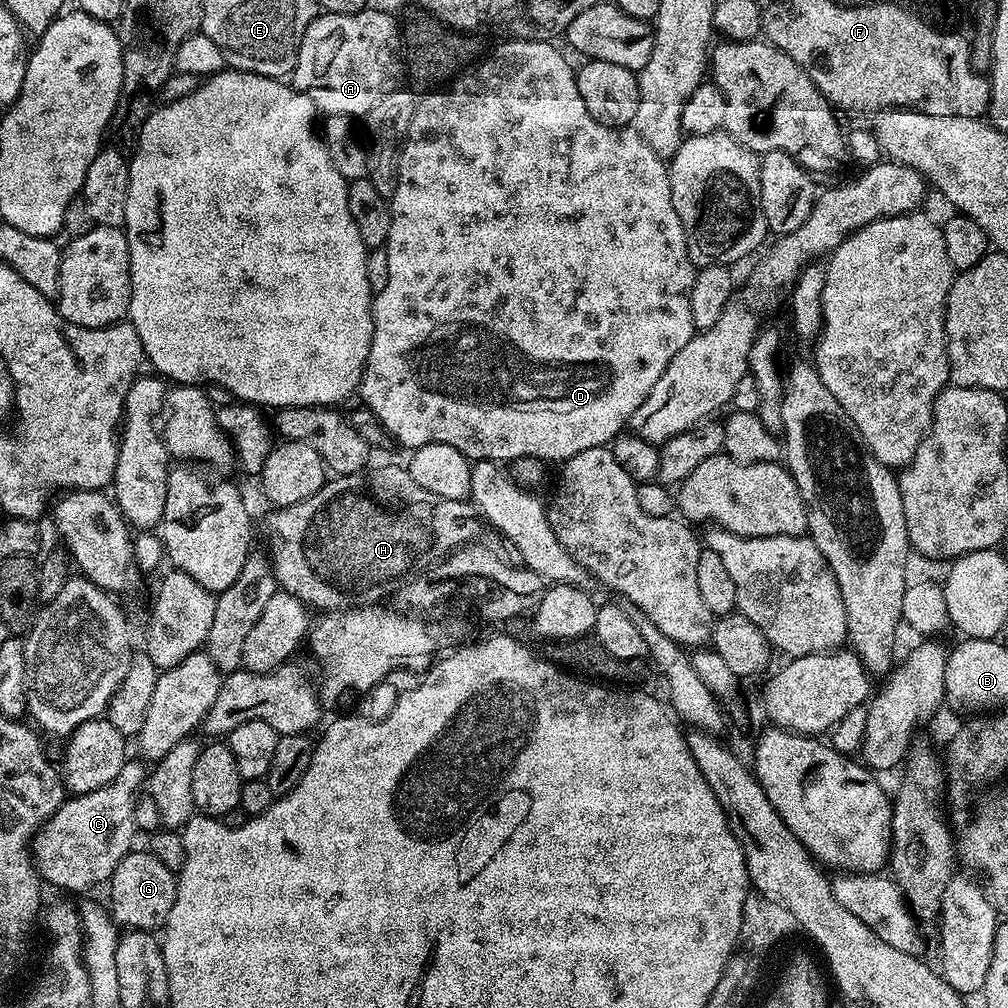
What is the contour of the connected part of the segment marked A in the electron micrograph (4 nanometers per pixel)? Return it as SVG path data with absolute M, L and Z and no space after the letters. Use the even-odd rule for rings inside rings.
M372 11L358 14L326 12L318 14L310 26L306 26L290 83L299 92L307 94L321 113L367 117L368 111L401 83L402 32L397 17L395 20L388 12Z

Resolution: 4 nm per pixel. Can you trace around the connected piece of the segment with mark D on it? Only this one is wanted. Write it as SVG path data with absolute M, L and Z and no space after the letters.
M527 38L527 39L528 39L528 40L508 40L508 41L506 41L506 42L505 42L505 44L500 44L500 45L498 45L498 46L497 46L497 48L496 48L496 49L494 49L494 50L493 50L493 52L492 52L492 53L490 53L490 54L489 54L489 56L488 56L488 53L487 53L487 55L485 55L485 56L484 56L484 57L483 57L483 59L481 59L481 60L480 60L480 61L479 61L479 63L477 63L477 64L476 64L476 65L475 65L475 67L473 67L473 68L472 68L472 69L471 69L471 70L468 70L468 71L465 71L465 72L464 72L464 73L463 73L463 74L461 74L461 75L459 75L459 76L457 76L457 77L455 77L455 79L453 79L453 80L452 80L452 81L451 81L451 83L449 83L449 84L448 84L448 85L447 85L447 86L444 86L444 87L441 87L441 88L440 88L440 89L439 89L439 90L428 90L428 91L425 91L425 92L424 92L424 93L423 93L423 95L421 95L421 96L420 96L420 97L419 97L419 99L417 99L417 102L416 102L416 109L415 109L415 110L414 110L414 118L413 118L413 119L412 119L412 121L411 121L411 122L410 122L410 130L409 130L409 131L408 131L408 134L407 134L407 136L405 136L405 138L404 138L404 143L403 143L403 145L402 145L402 147L401 147L401 149L400 149L400 173L399 173L399 174L398 174L398 186L397 186L397 187L396 187L396 189L395 189L395 190L394 190L394 194L393 194L393 195L392 195L392 197L390 197L390 207L391 207L391 209L392 209L392 221L391 221L391 222L390 222L390 234L389 234L389 235L388 235L388 243L387 243L387 245L386 245L386 247L387 247L387 249L388 249L388 281L387 281L387 282L386 282L386 286L382 286L382 287L381 287L381 288L380 288L380 289L379 289L379 290L378 290L378 291L377 291L377 292L376 292L376 293L375 293L375 296L374 296L374 299L373 299L373 301L372 301L372 345L371 345L371 346L370 346L370 354L369 354L369 355L368 355L368 361L367 361L367 362L366 362L366 366L365 366L365 367L364 367L364 373L363 373L363 374L362 374L362 378L361 378L361 379L360 379L360 386L359 386L359 389L358 389L358 396L361 396L361 398L362 398L362 399L364 399L364 400L361 400L361 401L362 401L362 404L363 404L363 407L366 407L366 408L369 408L369 410L371 410L371 411L372 411L372 412L373 412L373 413L374 413L374 415L376 415L376 416L377 416L377 418L378 418L378 419L379 419L379 420L380 420L380 422L381 422L381 425L382 425L382 426L383 426L383 427L384 427L384 428L385 428L385 430L386 430L386 432L387 432L387 433L388 433L388 435L389 435L389 436L390 436L390 437L392 437L392 438L394 438L394 440L395 440L395 443L396 443L396 444L397 444L397 442L398 442L398 443L400 443L400 444L401 444L401 446L402 446L402 447L404 447L404 448L408 448L408 449L407 449L407 450L415 450L415 449L418 449L418 448L421 448L421 447L422 447L422 446L426 446L426 445L427 445L427 444L433 444L433 443L434 443L434 442L442 442L442 443L443 443L443 444L445 444L445 445L446 445L446 446L454 446L454 450L458 450L458 451L459 451L459 452L461 452L461 454L462 454L462 455L463 455L463 456L467 456L467 457L468 457L468 459L469 459L469 460L471 460L471 461L473 461L473 462L477 462L477 461L495 461L495 462L505 462L505 461L504 461L504 460L506 460L506 462L513 462L513 461L516 461L516 460L518 460L518 459L524 459L524 458L534 458L534 459L538 459L538 460L540 460L540 461L543 461L543 462L550 462L550 460L556 460L556 461L555 461L555 462L563 462L563 461L566 461L566 460L569 460L569 458L571 458L571 457L572 457L572 456L573 456L573 455L574 455L574 454L582 454L582 450L590 450L590 449L591 449L591 448L603 448L603 447L605 447L605 446L608 446L608 445L611 445L611 443L612 443L612 441L613 441L613 440L615 440L615 439L616 439L616 437L617 437L617 436L619 436L619 435L621 435L621 433L623 433L623 432L624 432L624 431L625 431L625 429L627 429L627 428L628 428L628 427L629 427L629 424L630 424L630 421L631 421L631 418L632 418L632 415L633 415L633 414L634 414L634 410L638 410L638 406L642 406L642 402L646 402L646 398L647 398L647 397L648 397L648 396L649 396L649 394L650 394L650 393L652 393L652 391L653 391L653 390L654 390L654 382L658 382L658 378L662 378L662 374L663 374L663 373L664 373L664 371L665 371L665 370L666 370L666 366L670 366L670 362L671 362L671 361L672 361L672 359L673 359L673 358L674 358L674 354L678 354L678 350L682 350L682 346L686 346L686 342L690 342L690 338L691 338L691 337L692 337L692 335L693 335L693 334L694 334L694 329L693 329L693 327L692 327L692 318L691 318L691 310L690 310L690 290L691 290L691 289L692 289L692 287L693 287L693 286L694 286L694 278L695 278L695 277L696 277L696 273L697 273L697 269L696 269L696 268L695 268L695 267L694 267L694 265L693 265L693 262L692 262L692 259L691 259L691 258L690 258L690 254L689 254L689 253L688 253L688 247L687 247L687 246L686 246L686 234L685 234L685 233L684 233L684 231L683 231L683 230L682 230L682 222L681 222L681 221L680 221L680 219L679 219L679 218L678 218L678 210L674 210L674 198L673 198L673 197L672 197L672 195L671 195L671 194L670 194L670 178L669 178L669 177L668 177L668 164L667 164L667 163L666 163L666 160L665 160L665 157L662 157L662 156L659 156L659 155L658 155L658 154L654 154L654 150L650 150L650 146L646 146L646 142L645 142L645 141L644 141L644 139L643 139L643 138L642 138L642 137L640 137L640 135L639 135L639 134L638 134L638 133L637 133L637 132L636 132L636 130L635 130L635 127L632 127L632 126L625 126L625 127L623 127L623 128L611 128L611 127L610 127L610 126L606 126L606 125L605 125L605 124L603 124L603 123L602 123L602 122L598 122L598 118L594 118L594 114L590 114L590 110L586 110L586 102L582 102L582 94L578 94L578 82L577 82L577 81L576 81L576 73L575 73L575 71L574 71L574 68L573 68L573 65L571 65L571 66L570 66L570 65L568 65L568 60L567 60L567 58L566 58L566 57L564 57L564 56L563 56L563 54L562 54L562 53L560 53L560 52L559 52L559 50L558 50L558 49L556 49L556 48L555 48L555 46L554 46L554 45L555 45L555 43L552 43L552 42L549 42L549 41L547 41L547 40L541 40L541 39L539 39L539 38Z

